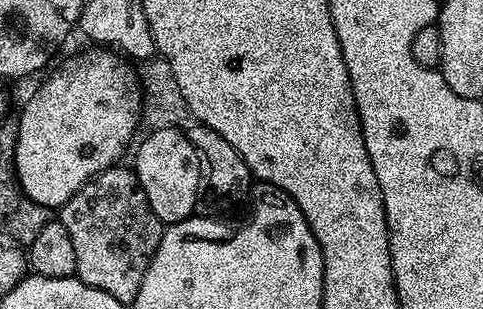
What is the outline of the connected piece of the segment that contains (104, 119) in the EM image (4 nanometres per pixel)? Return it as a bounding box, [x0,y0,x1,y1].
[16,49,141,209]

